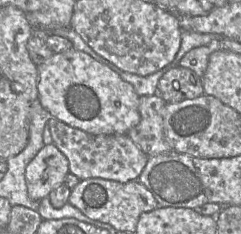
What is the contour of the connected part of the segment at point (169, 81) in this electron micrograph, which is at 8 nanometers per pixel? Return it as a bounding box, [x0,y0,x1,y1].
[157,65,204,103]

